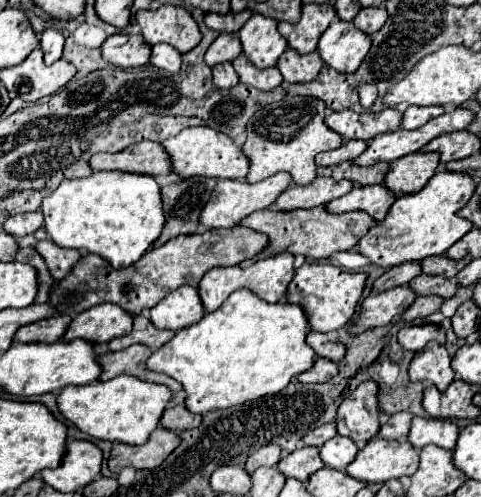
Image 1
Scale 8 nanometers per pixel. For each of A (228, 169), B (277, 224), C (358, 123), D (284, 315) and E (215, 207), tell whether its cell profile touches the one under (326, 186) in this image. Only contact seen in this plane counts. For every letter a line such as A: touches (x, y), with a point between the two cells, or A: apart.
A: apart
B: touches (298, 208)
C: apart
D: apart
E: touches (281, 193)

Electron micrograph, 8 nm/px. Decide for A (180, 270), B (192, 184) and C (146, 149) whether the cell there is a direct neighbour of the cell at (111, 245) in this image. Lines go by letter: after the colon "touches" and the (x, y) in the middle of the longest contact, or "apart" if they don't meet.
A: touches (112, 264)
B: touches (163, 216)
C: touches (125, 171)

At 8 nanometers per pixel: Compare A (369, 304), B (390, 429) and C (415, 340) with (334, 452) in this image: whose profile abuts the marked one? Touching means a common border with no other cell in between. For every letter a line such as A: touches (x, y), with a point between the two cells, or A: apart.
A: apart
B: apart
C: apart

